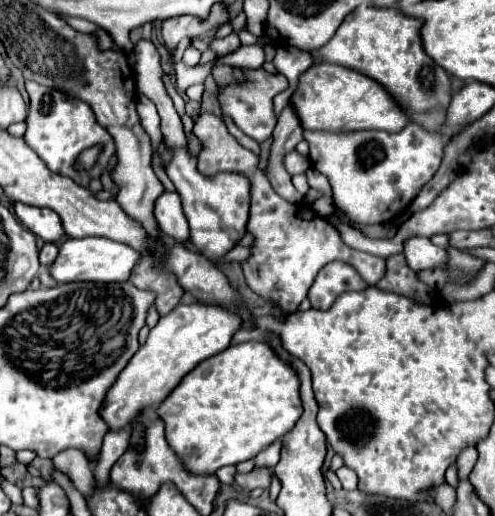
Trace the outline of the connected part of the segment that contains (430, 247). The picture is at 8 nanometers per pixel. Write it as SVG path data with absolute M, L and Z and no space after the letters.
M407 238L405 240L405 258L407 264L415 270L431 270L431 268L441 268L449 264L449 254L435 246L429 238Z

